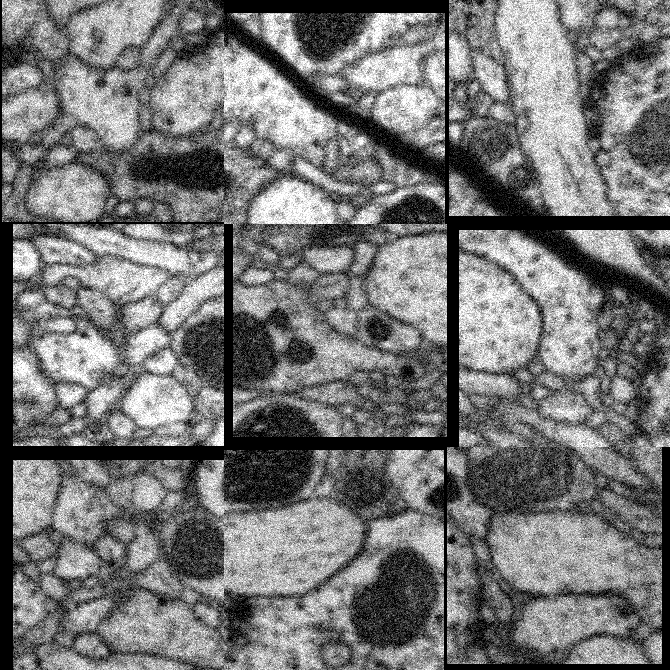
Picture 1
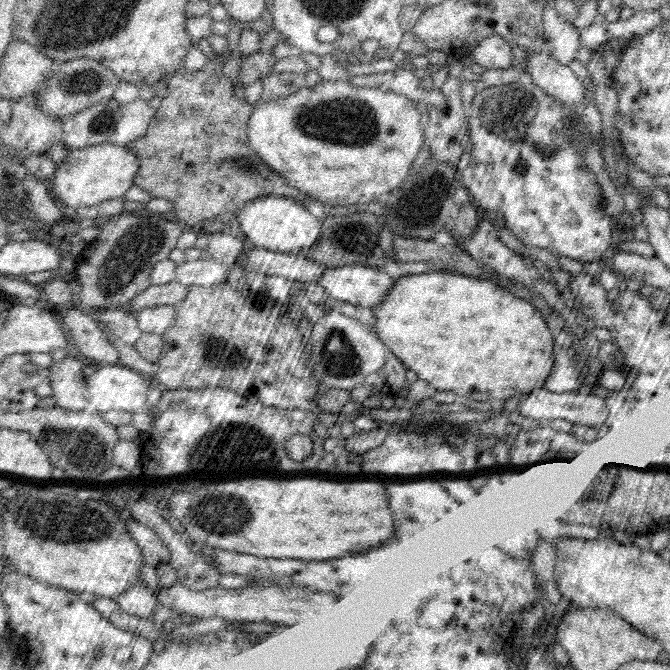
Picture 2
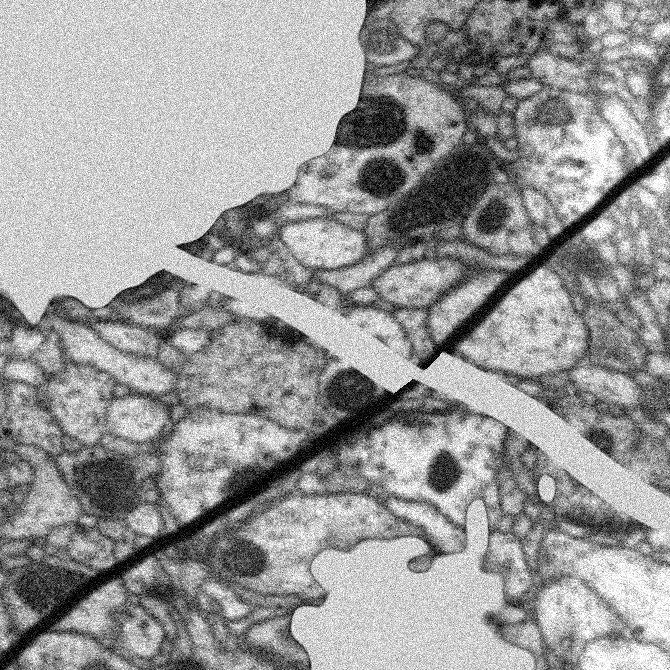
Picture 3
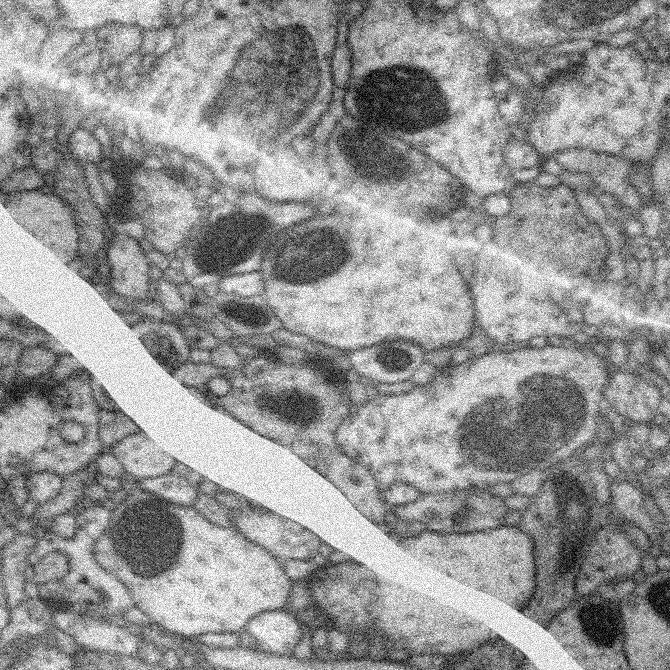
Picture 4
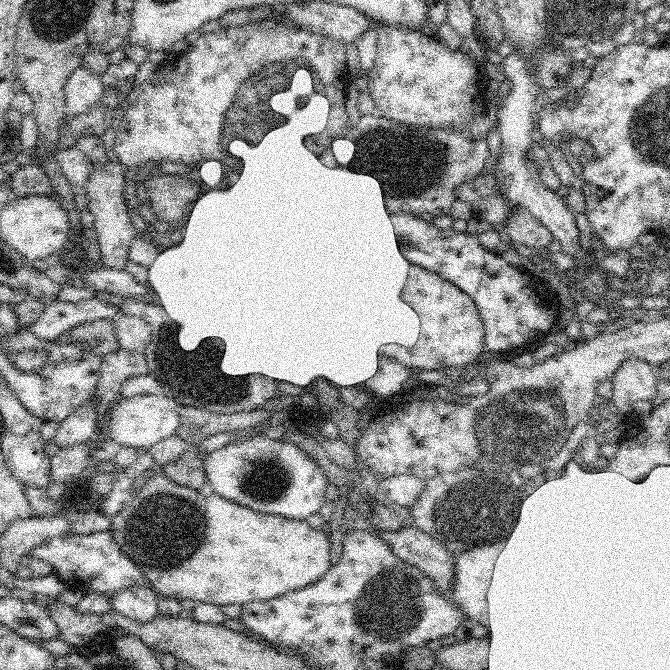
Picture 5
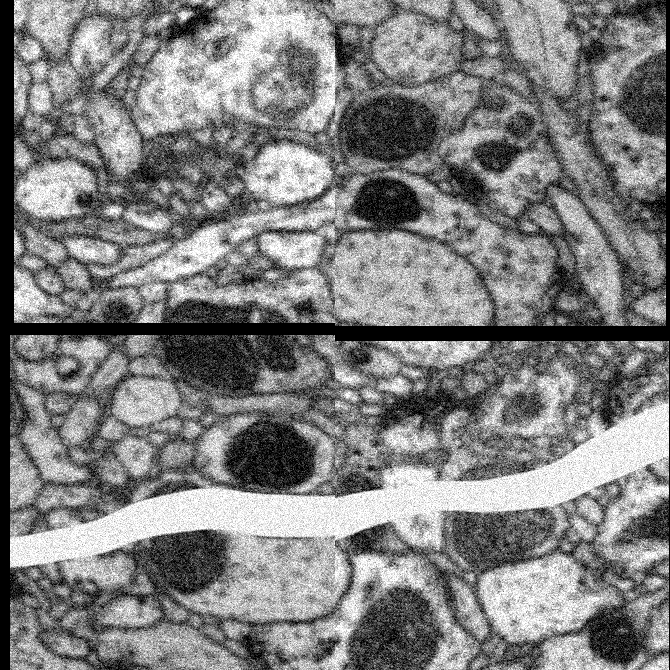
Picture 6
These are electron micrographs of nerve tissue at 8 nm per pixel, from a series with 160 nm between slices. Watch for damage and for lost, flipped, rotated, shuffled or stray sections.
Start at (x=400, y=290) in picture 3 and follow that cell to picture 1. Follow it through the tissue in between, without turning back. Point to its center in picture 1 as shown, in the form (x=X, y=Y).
(x=329, y=259)

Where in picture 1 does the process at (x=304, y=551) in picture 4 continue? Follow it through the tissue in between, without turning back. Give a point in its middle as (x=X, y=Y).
(x=264, y=460)

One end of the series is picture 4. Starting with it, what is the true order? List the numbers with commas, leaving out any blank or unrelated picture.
4, 5, 6, 1, 2, 3

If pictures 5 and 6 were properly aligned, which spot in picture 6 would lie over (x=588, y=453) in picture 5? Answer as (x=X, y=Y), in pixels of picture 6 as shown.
(x=582, y=436)

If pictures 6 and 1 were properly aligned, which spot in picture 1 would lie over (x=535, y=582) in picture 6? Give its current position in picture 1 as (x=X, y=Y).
(x=532, y=540)

